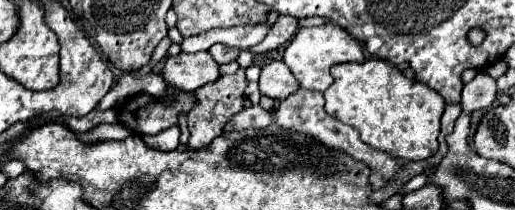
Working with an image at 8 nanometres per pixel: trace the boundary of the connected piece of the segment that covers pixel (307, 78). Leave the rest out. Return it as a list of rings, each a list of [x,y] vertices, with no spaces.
[[[327,21],[319,27],[301,27],[295,37],[291,39],[291,43],[285,49],[285,57],[283,61],[287,63],[287,67],[291,69],[291,73],[295,75],[295,79],[299,81],[299,85],[303,89],[324,92],[331,85],[331,73],[329,69],[335,63],[349,63],[349,61],[357,61],[361,63],[363,57],[363,49],[361,43],[355,41],[343,27]]]

